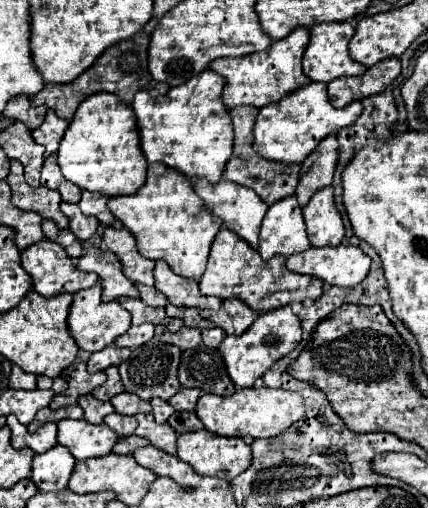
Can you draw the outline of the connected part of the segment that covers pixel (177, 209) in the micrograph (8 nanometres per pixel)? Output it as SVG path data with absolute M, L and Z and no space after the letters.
M149 164L145 186L135 194L109 198L109 210L131 230L141 256L165 260L175 274L195 280L205 272L211 242L223 226L223 222L201 204L193 184L181 172L165 164Z

